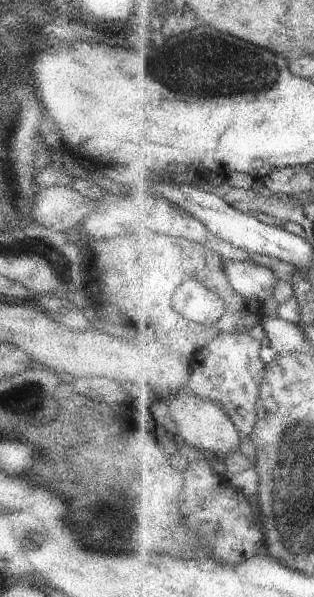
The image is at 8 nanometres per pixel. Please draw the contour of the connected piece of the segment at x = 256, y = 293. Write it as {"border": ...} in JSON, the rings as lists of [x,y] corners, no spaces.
{"border":[[[227,259],[226,274],[234,288],[244,296],[258,299],[260,303],[270,296],[274,296],[274,289],[280,279],[265,265],[255,263],[253,260],[236,262]]]}

